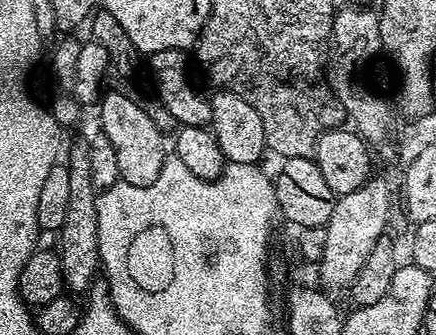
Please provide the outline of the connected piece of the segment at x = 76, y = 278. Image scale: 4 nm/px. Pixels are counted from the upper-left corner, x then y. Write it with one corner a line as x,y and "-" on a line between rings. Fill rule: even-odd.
79,140
69,150
67,168
69,172
70,195
65,215
65,222
58,231
59,247
57,253
61,258
61,277
64,287
70,293
85,291
100,269
101,253
98,244
97,189
91,180
89,148
86,141

